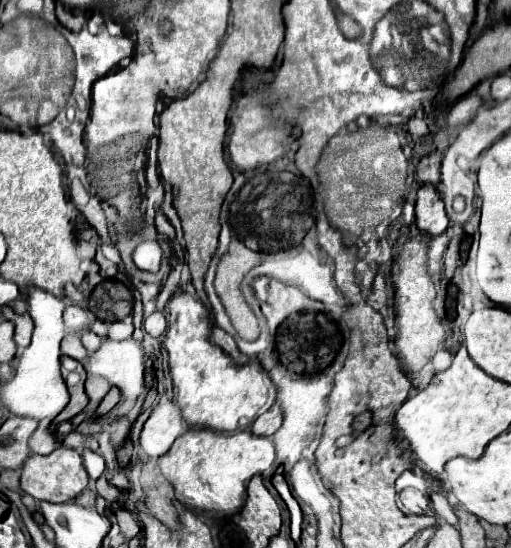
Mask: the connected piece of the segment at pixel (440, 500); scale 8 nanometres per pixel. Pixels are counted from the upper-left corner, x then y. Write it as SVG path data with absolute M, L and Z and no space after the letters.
M430 494L430 502L432 502L432 510L436 516L444 518L450 524L456 524L456 516L452 514L452 506L448 504L448 500L440 494Z

